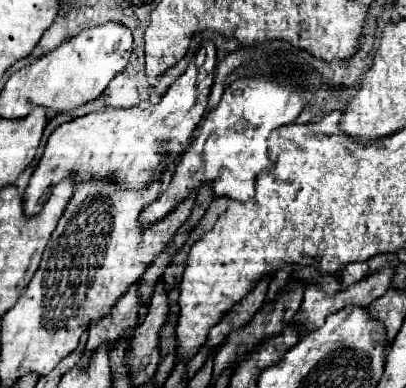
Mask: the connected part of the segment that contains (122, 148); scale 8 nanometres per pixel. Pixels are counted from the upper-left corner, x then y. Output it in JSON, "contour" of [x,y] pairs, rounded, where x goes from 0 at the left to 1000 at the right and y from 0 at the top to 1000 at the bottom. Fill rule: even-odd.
{"contour":[[[510,101],[470,147],[461,183],[431,204],[431,214],[397,245],[392,265],[318,281],[254,276],[145,322],[126,343],[111,394],[62,487],[62,549],[71,559],[96,549],[101,528],[126,503],[126,482],[170,446],[190,446],[190,466],[209,466],[214,456],[283,456],[283,466],[298,466],[303,477],[342,482],[367,466],[377,446],[372,436],[416,441],[416,420],[431,420],[461,384],[480,327],[510,286],[510,255],[530,204],[530,162],[534,126],[530,111]]]}

